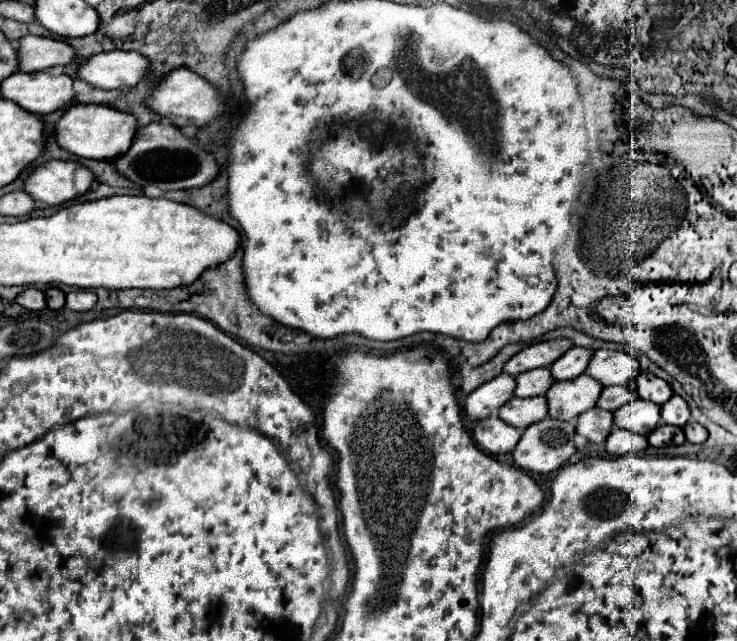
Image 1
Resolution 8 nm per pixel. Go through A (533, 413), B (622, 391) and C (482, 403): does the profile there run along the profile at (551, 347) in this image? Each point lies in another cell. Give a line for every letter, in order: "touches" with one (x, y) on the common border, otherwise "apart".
A: apart
B: apart
C: touches (508, 374)

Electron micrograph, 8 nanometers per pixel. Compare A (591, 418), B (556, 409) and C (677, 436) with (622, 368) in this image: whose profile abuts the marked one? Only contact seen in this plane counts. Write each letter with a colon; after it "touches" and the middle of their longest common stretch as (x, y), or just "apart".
A: apart
B: touches (594, 378)
C: apart

